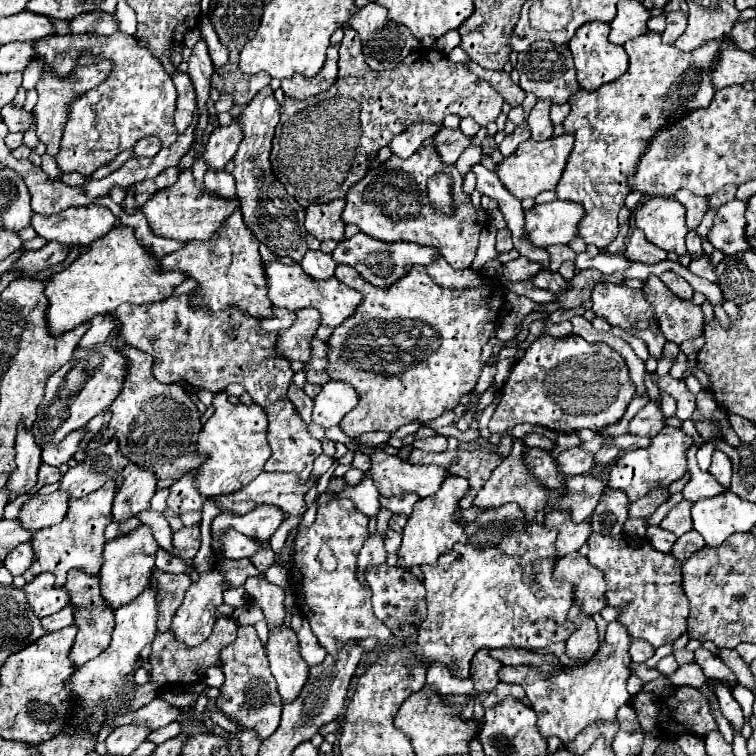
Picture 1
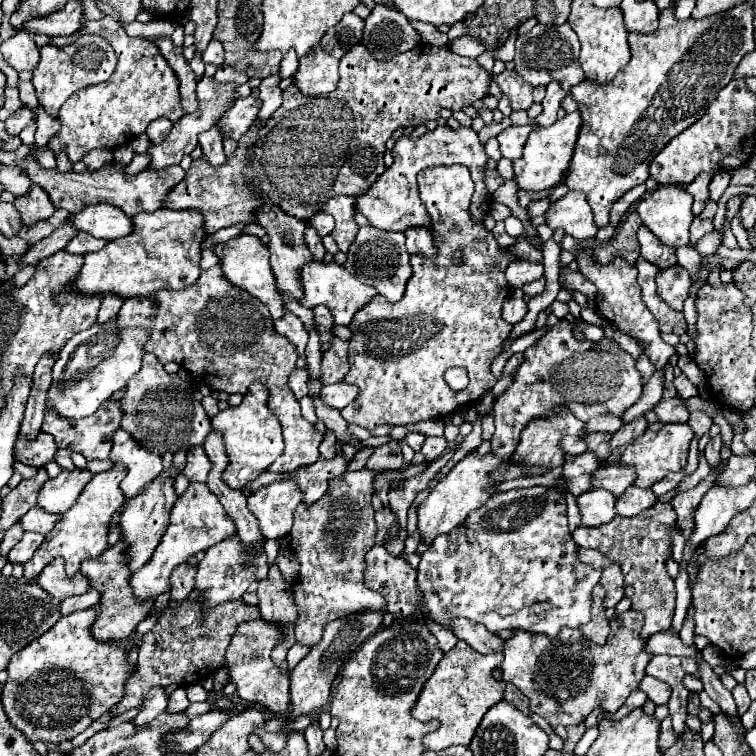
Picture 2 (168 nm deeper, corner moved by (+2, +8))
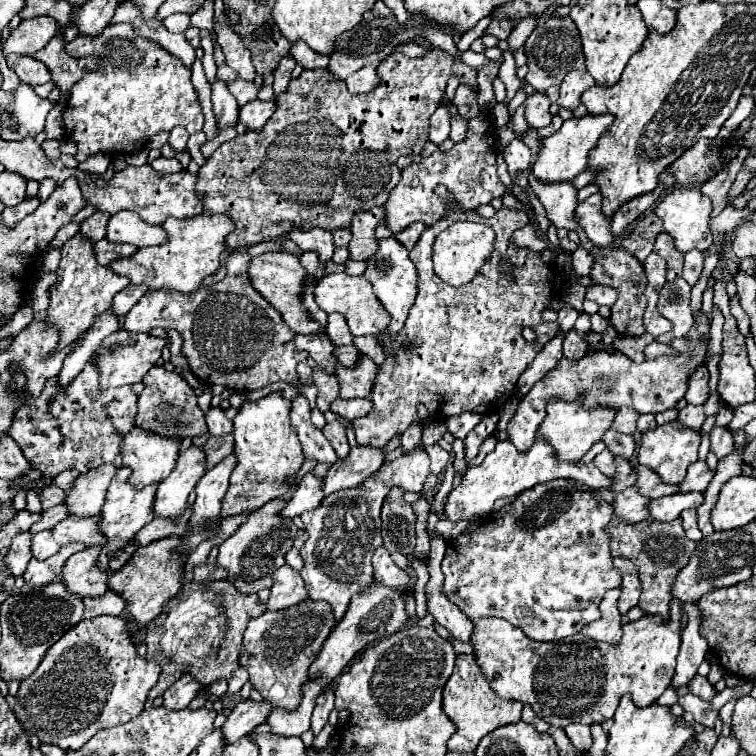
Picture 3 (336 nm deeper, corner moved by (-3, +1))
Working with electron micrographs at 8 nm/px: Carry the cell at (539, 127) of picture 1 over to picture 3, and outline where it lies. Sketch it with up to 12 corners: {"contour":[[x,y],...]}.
{"contour":[[569,71],[557,105],[577,109],[581,91],[595,85],[589,73]]}

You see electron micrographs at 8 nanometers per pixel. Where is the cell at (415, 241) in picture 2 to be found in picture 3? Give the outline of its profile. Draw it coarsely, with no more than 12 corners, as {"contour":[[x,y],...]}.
{"contour":[[425,223],[411,227],[395,235],[405,249],[411,251],[423,231]]}

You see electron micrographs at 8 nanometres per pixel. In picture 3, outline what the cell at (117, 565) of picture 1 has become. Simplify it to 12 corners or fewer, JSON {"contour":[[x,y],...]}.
{"contour":[[189,447],[157,485],[155,517],[177,521],[205,475],[203,449]]}

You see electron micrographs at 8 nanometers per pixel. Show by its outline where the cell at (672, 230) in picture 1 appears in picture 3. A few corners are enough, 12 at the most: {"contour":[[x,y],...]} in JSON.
{"contour":[[675,189],[655,215],[677,251],[709,249],[709,197]]}

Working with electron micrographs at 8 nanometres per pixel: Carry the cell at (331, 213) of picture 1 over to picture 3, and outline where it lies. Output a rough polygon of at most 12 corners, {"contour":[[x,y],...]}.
{"contour":[[383,207],[361,211],[351,221],[349,259],[365,261],[377,251],[375,227]]}

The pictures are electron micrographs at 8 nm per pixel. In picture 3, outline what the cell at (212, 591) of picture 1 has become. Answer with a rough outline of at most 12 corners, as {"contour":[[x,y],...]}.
{"contour":[[281,499],[219,545],[217,565],[243,595],[271,587],[297,527]]}

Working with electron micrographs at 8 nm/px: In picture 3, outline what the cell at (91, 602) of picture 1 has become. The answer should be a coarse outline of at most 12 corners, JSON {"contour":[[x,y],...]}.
{"contour":[[181,537],[137,547],[109,589],[137,627],[179,593]]}

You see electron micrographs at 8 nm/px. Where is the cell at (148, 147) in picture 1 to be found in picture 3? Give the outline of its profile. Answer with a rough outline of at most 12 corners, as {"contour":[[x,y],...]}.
{"contour":[[185,127],[169,131],[169,145],[179,151],[185,149],[189,133]]}

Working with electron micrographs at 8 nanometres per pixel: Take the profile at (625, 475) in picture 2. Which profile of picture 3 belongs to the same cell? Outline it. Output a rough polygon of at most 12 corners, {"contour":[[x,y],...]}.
{"contour":[[633,465],[635,487],[647,499],[673,495],[649,467]]}

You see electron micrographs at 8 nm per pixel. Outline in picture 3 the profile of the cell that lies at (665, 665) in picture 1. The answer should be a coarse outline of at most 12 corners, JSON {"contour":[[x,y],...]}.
{"contour":[[685,603],[681,637],[673,689],[693,679],[709,649],[699,635],[701,611]]}

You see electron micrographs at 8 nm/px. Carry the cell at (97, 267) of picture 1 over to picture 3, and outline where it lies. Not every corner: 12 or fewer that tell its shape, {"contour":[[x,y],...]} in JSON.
{"contour":[[227,215],[167,219],[167,243],[109,269],[151,291],[193,293],[219,267]]}

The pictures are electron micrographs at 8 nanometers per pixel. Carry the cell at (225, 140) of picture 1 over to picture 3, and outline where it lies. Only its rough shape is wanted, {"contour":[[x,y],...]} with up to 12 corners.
{"contour":[[255,99],[241,107],[239,121],[253,131],[265,127],[275,101]]}

